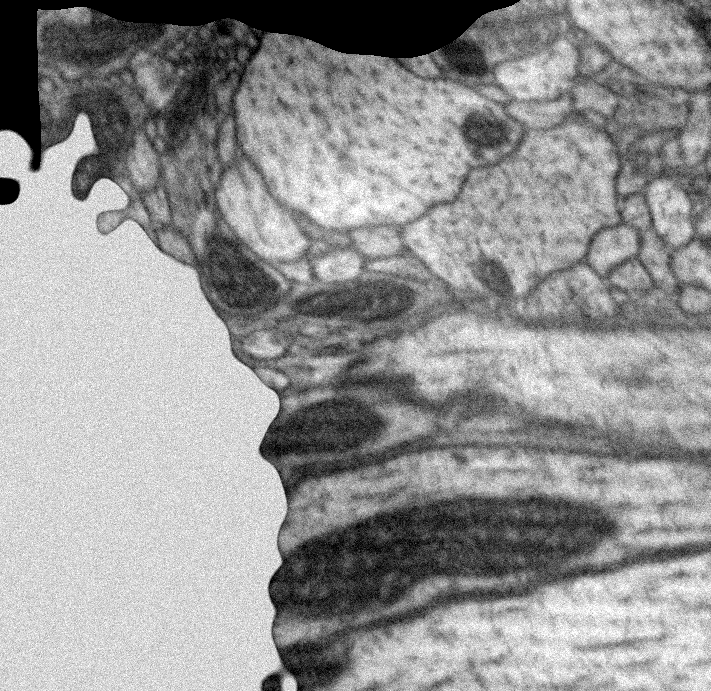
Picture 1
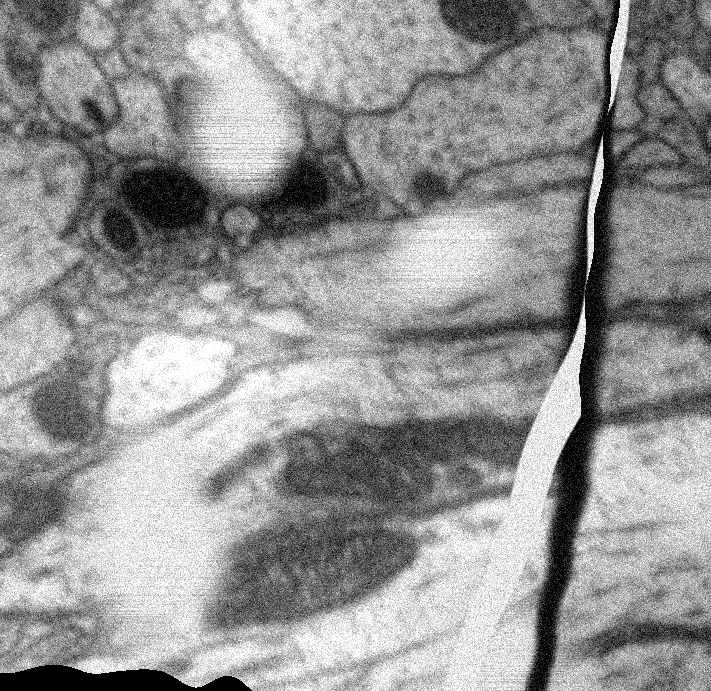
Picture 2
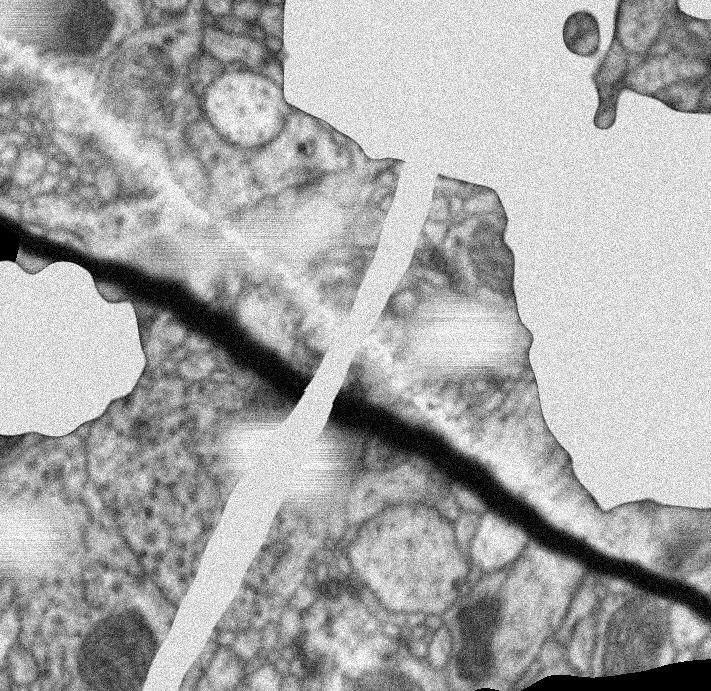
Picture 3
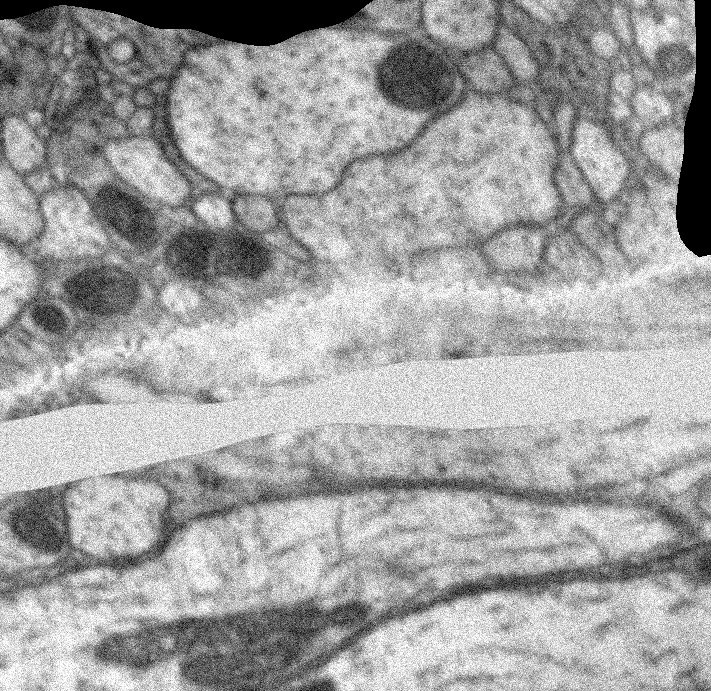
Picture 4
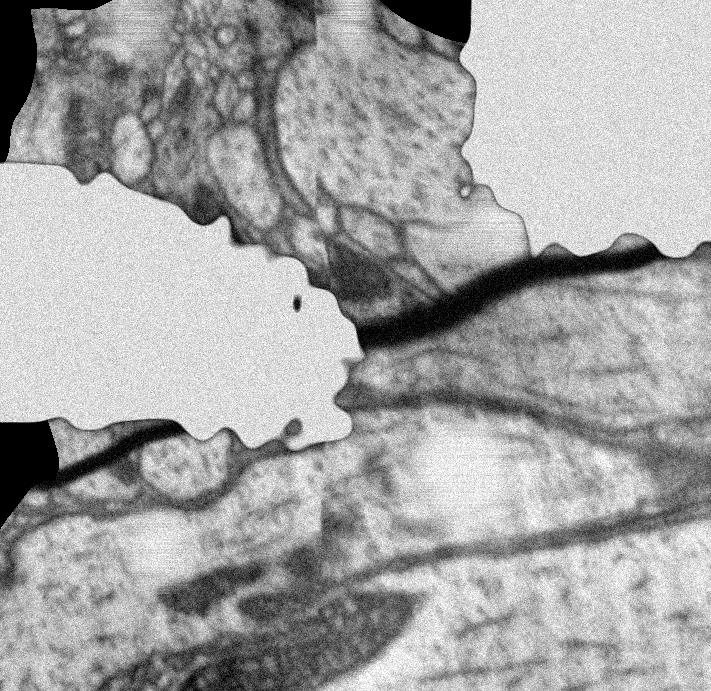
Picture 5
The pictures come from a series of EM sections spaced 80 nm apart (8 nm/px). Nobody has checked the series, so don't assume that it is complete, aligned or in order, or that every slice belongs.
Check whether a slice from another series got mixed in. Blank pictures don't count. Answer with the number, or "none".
3

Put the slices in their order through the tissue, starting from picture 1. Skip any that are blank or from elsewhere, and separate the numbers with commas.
1, 2, 4, 5

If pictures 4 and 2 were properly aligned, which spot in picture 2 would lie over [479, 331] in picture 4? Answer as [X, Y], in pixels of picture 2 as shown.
[525, 239]

